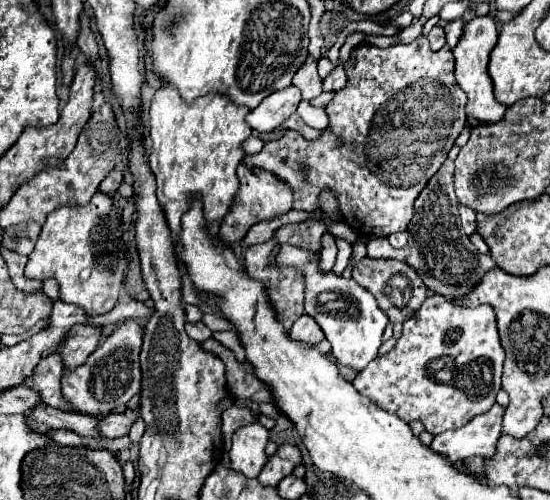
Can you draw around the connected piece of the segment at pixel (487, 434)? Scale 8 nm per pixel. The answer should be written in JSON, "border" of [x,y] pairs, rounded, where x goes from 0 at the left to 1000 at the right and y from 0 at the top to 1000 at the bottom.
{"border":[[[900,806],[885,826],[860,834],[838,858],[791,870],[784,898],[791,906],[816,914],[820,926],[860,910],[893,914],[900,906],[900,886],[911,874],[915,826],[918,826],[918,814]]]}

